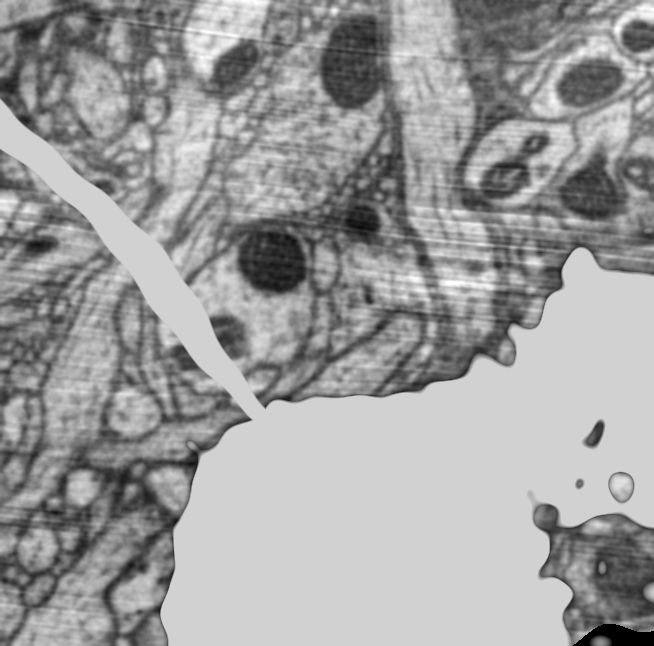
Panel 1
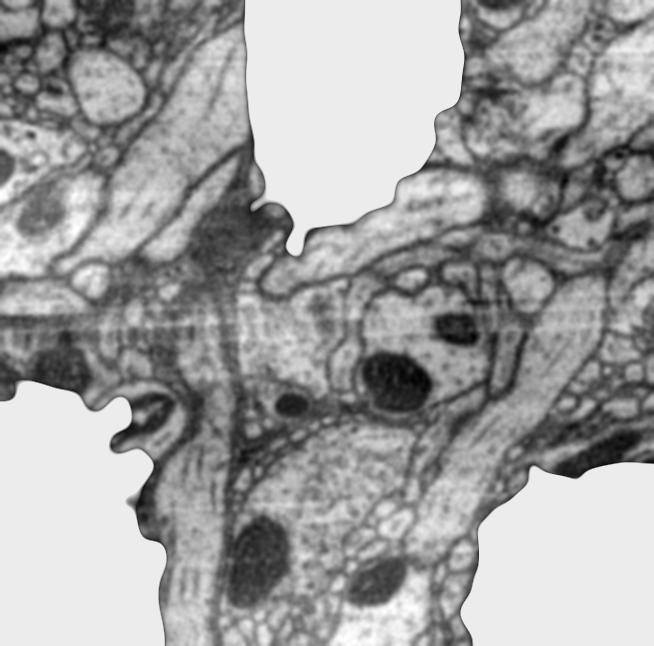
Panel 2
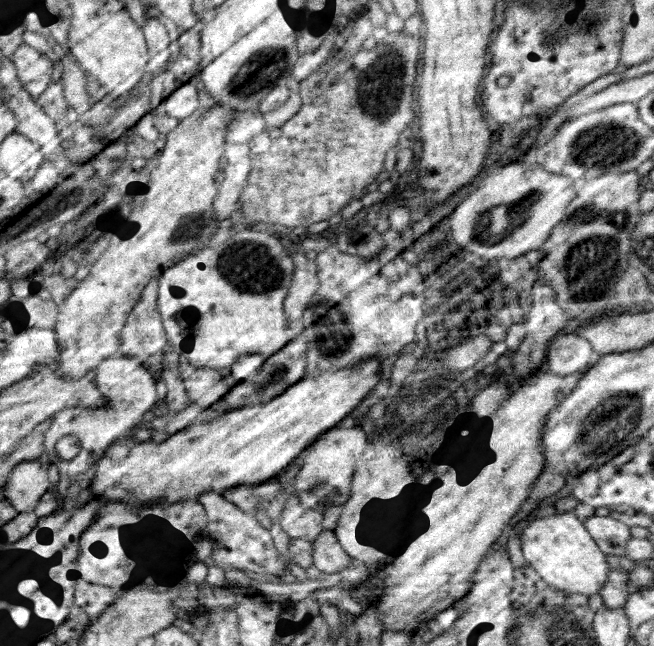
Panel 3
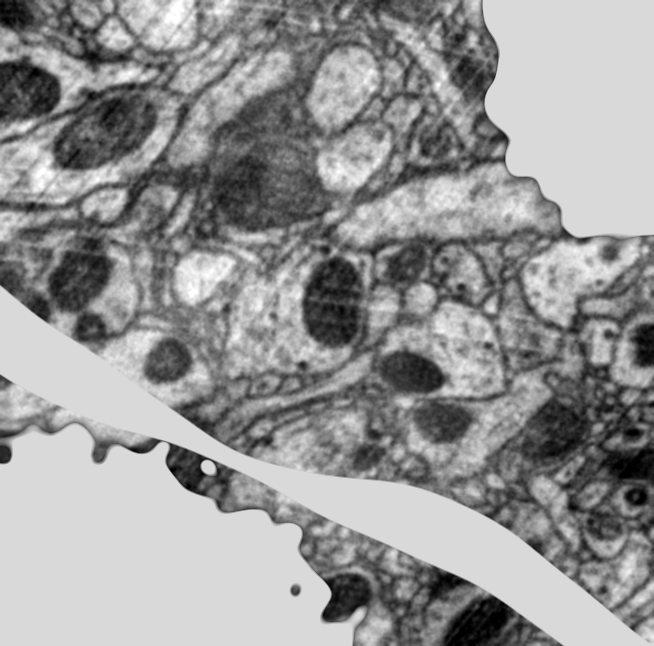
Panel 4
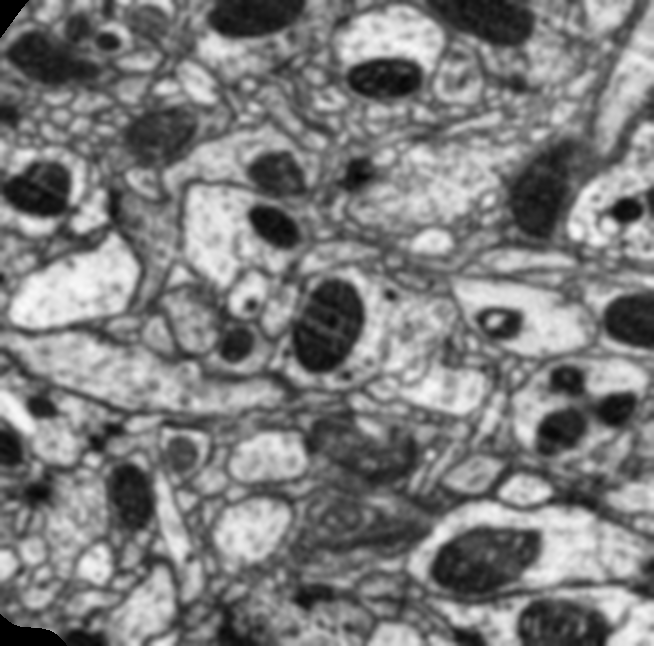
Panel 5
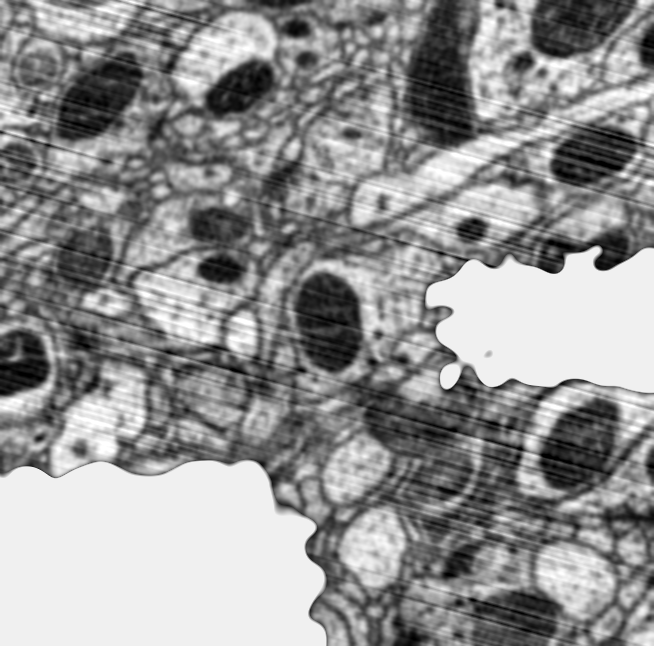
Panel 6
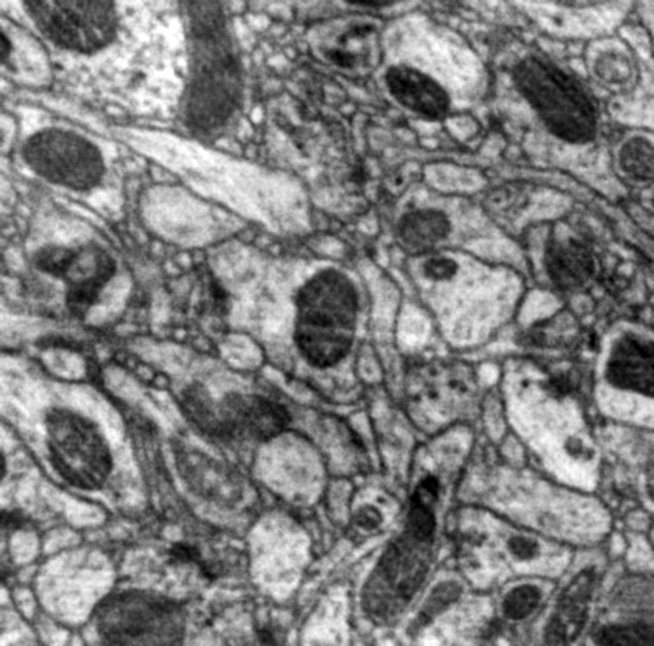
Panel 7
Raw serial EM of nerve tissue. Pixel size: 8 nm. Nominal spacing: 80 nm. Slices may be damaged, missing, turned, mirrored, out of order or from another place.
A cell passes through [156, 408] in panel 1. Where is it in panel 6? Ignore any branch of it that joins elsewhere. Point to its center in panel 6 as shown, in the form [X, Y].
[96, 427]

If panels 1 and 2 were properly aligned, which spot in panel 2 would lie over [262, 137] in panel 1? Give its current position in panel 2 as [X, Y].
[367, 507]

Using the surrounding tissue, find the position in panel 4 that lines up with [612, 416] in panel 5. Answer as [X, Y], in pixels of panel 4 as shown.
[44, 297]

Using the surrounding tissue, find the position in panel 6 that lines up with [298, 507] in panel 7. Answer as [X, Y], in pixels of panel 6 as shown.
[355, 507]

